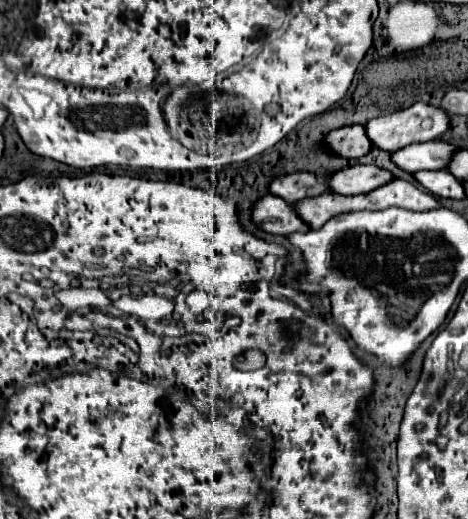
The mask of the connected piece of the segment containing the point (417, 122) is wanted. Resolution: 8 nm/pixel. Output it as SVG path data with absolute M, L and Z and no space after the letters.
M415 103L407 109L401 109L401 111L395 111L395 113L389 113L389 115L383 115L383 117L375 117L371 119L367 125L365 125L365 133L369 137L369 141L383 149L383 151L397 151L405 145L411 145L411 143L421 143L421 141L433 141L437 139L439 135L443 135L445 131L449 129L449 117L443 109L437 109L433 105L427 105L427 103Z

